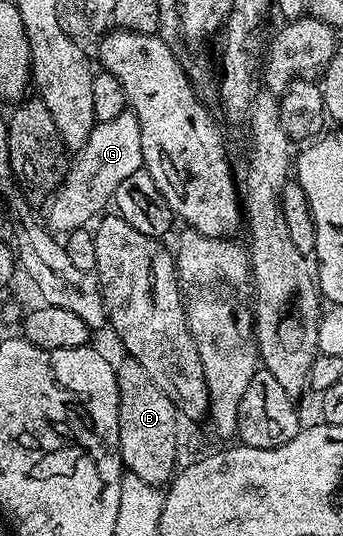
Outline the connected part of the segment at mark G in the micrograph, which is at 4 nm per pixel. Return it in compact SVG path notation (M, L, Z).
M126 110L110 122L97 123L84 149L71 161L63 184L47 201L47 227L53 233L67 234L91 225L113 203L119 184L143 167L142 134L135 112Z

